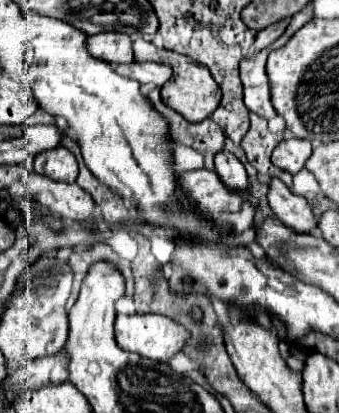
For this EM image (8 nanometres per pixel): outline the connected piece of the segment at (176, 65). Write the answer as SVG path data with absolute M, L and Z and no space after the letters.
M141 37L135 39L132 44L135 61L159 61L159 63L165 63L165 65L169 65L173 69L173 77L161 87L161 97L163 97L165 105L169 105L171 109L181 113L191 123L199 123L199 121L207 119L217 109L217 105L221 101L221 89L219 89L219 85L215 83L215 79L211 77L211 73L209 73L209 69L205 65L199 65L199 63L191 61L189 57L179 55L175 51L159 49L159 47L151 45L149 41L145 41Z

